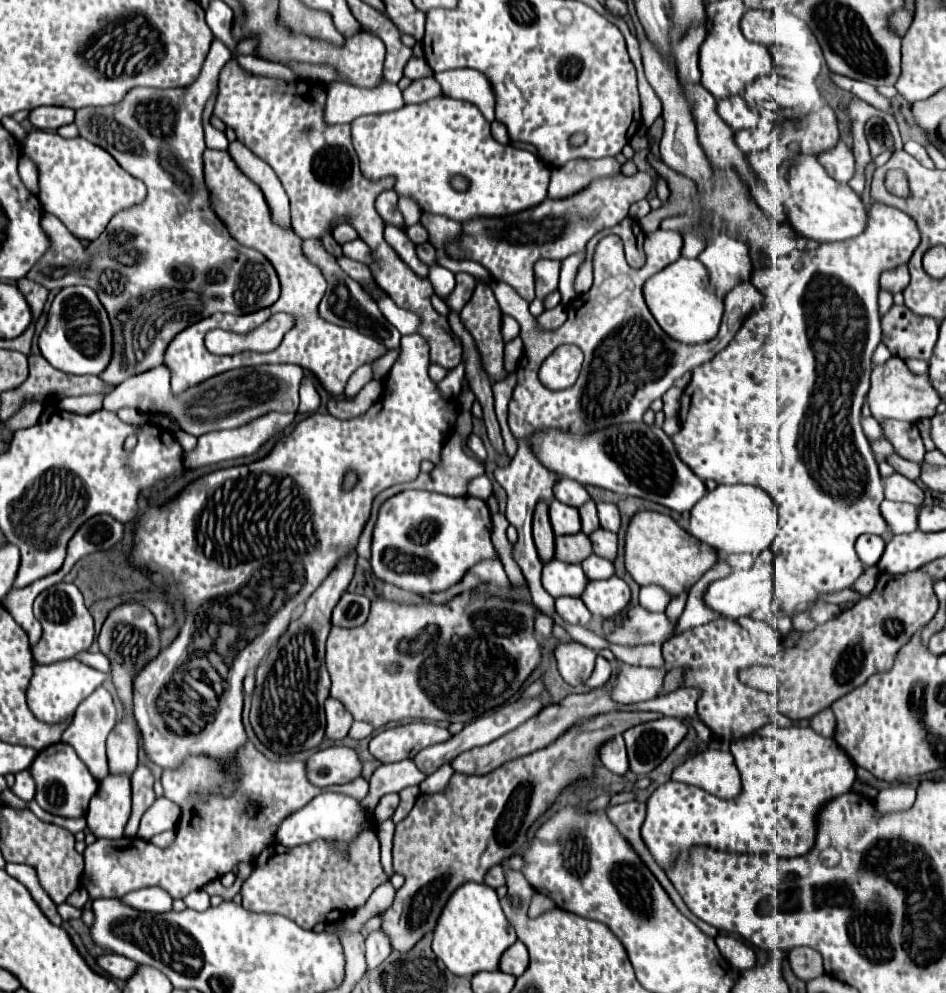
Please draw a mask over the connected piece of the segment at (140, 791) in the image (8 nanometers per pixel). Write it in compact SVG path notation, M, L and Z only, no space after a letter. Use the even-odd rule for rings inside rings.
M139 765L135 769L135 775L131 775L131 787L133 787L133 811L131 819L127 823L127 837L135 837L135 831L139 827L139 821L143 813L155 803L155 791L153 791L155 777L149 767Z

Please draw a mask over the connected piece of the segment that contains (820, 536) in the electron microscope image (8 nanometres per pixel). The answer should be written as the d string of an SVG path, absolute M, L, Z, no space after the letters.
M875 201L875 205L869 209L869 221L867 231L863 235L857 235L855 239L839 241L839 243L825 243L815 251L791 251L785 257L779 257L771 267L755 269L753 271L753 283L763 293L763 307L755 309L747 315L741 329L735 333L733 341L719 351L709 363L703 363L695 367L691 383L683 391L683 407L679 413L681 429L671 437L679 459L703 481L713 479L719 485L735 485L735 483L747 483L757 485L765 489L779 507L779 531L771 545L771 551L775 557L783 557L785 567L789 573L805 579L811 583L821 595L837 593L843 589L849 589L865 571L861 559L855 553L855 541L863 533L877 533L885 535L887 527L879 513L879 505L883 501L883 485L877 469L877 461L873 457L871 445L863 433L861 427L861 407L869 391L869 377L871 377L871 359L875 347L881 343L881 323L879 323L879 305L877 305L877 293L879 293L879 275L883 269L893 269L901 263L907 263L917 249L921 241L921 233L917 223L901 209Z

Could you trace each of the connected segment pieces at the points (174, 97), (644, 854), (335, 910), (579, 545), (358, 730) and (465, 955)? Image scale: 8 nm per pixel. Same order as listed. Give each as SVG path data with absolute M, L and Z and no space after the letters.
M215 39L211 43L211 49L201 67L199 77L191 85L183 89L133 89L127 93L123 103L109 105L109 107L83 107L77 111L75 123L79 127L79 135L109 151L127 173L131 173L133 177L137 177L147 185L147 199L139 207L115 215L109 221L107 229L95 241L89 243L87 265L75 271L69 271L67 267L59 267L55 279L51 277L51 281L55 283L49 285L49 289L63 289L71 285L87 285L95 289L103 307L107 307L107 313L111 315L113 327L119 327L119 319L123 319L123 315L131 315L131 319L139 319L141 325L139 329L121 329L121 337L115 337L115 343L119 345L115 345L111 367L107 367L107 371L99 375L103 377L103 381L111 385L119 385L123 383L123 379L131 375L161 365L169 343L177 333L183 331L175 327L189 327L213 313L245 315L263 309L263 303L255 303L257 295L263 293L263 289L255 289L261 287L261 281L255 279L259 279L259 267L263 265L263 255L255 249L243 247L237 239L231 239L227 225L217 217L211 205L211 193L203 177L203 151L205 151L203 109L218 85L219 74L227 63L227 57L229 57L227 45Z
M631 801L631 803L621 803L621 805L615 805L615 807L609 807L607 817L617 827L617 831L631 843L631 847L637 851L637 855L641 855L641 859L649 867L649 871L653 875L657 875L659 867L655 867L651 853L647 851L647 847L643 847L643 841L639 839L639 827L645 819L645 803Z
M363 831L359 839L355 839L347 851L341 855L329 843L313 841L307 845L297 845L293 849L283 849L281 845L269 845L255 859L255 869L251 877L243 883L243 907L253 913L277 913L291 921L295 921L303 929L313 929L317 923L335 923L349 915L351 911L363 907L375 887L385 883L387 877L379 863L379 839L375 831Z
M583 533L555 539L555 559L563 563L583 563L593 553L591 541Z
M353 723L351 731L349 731L349 737L353 737L353 739L365 739L365 737L369 737L373 731L375 731L375 729L373 729L373 725L369 725L369 723Z
M465 883L447 901L433 937L433 951L445 967L459 977L473 977L479 971L499 969L499 957L517 941L515 929L503 915L495 889L485 883Z

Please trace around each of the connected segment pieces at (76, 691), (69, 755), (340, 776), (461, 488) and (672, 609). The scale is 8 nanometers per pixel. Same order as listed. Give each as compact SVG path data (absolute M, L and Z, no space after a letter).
M69 659L69 661L59 661L59 663L51 663L51 665L35 665L33 669L33 677L27 689L27 705L33 711L33 715L49 725L61 725L67 723L73 715L77 705L89 697L99 685L103 685L103 681L111 679L109 673L101 673L97 669L91 669L89 665L77 661L77 659Z
M67 743L49 745L47 749L39 751L39 755L35 757L35 763L31 765L29 771L37 783L35 801L45 811L59 815L59 817L75 817L75 819L87 815L89 801L97 793L99 781L89 773L85 763L77 757L75 749L71 749Z
M341 745L317 751L307 759L307 777L319 787L349 783L361 777L361 771L363 763L357 751Z
M453 433L449 441L445 443L441 451L441 465L435 467L431 473L421 473L415 481L395 485L385 491L387 497L393 497L395 493L403 489L429 489L435 493L461 497L467 493L467 479L473 479L475 475L485 473L483 463L479 463L475 457L466 455L462 445L465 437L461 433Z
M679 595L679 597L675 597L675 599L671 599L671 603L667 605L667 617L669 619L673 619L675 623L679 621L679 617L681 617L681 613L683 613L683 609L685 609L685 595Z

